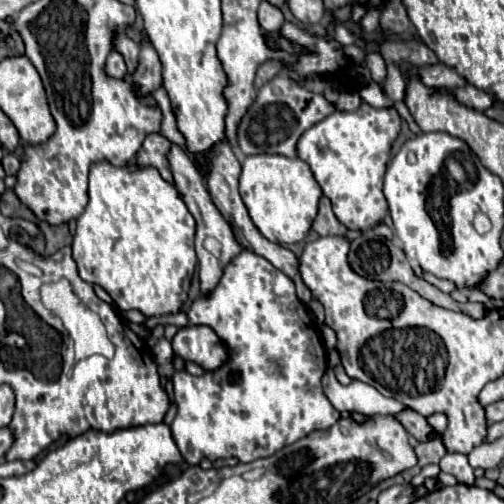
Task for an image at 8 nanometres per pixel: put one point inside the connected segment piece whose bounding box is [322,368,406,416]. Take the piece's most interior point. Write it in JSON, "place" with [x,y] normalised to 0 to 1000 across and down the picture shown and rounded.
{"place":[706,788]}

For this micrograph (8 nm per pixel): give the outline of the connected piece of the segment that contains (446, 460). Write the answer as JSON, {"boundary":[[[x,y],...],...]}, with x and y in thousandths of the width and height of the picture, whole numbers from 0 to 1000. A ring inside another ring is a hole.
{"boundary":[[[889,897],[877,913],[873,913],[873,929],[877,937],[889,937],[897,944],[909,948],[909,956],[917,960],[940,960],[940,940],[937,929],[929,921],[929,909],[921,901],[905,901],[905,897]]]}

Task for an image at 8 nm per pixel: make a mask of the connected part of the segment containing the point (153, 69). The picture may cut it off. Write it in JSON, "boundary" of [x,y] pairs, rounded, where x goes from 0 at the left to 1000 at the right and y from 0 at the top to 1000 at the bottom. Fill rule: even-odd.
{"boundary":[[[286,87],[278,95],[278,131],[274,131],[274,139],[262,155],[254,151],[254,159],[262,167],[274,167],[278,187],[298,187],[321,167],[317,139],[321,139],[321,131],[317,131],[317,119],[313,119],[313,107],[310,107],[306,91]]]}

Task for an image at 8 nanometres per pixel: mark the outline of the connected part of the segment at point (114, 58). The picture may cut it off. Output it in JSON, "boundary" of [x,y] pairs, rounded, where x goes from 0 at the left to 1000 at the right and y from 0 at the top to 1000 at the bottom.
{"boundary":[[[222,103],[210,119],[210,147],[218,147],[222,155],[246,155],[250,151],[250,127],[238,103]]]}

